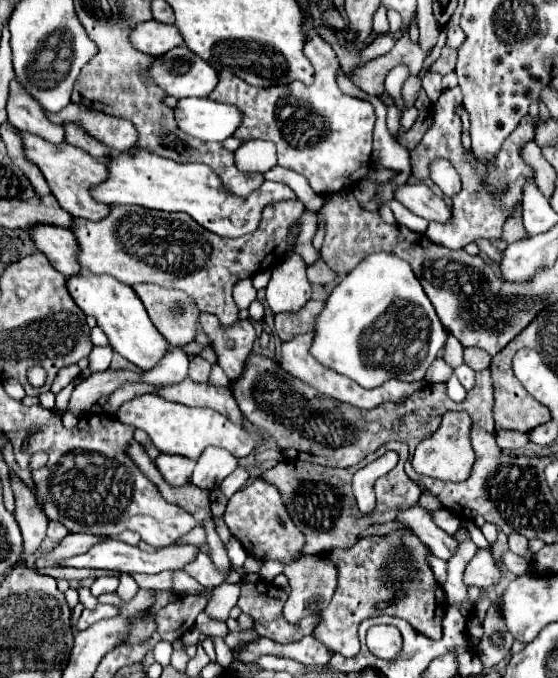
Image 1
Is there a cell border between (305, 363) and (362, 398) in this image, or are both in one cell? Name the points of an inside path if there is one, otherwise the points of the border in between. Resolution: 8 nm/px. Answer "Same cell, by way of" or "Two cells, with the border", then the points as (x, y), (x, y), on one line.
Same cell, by way of (329, 389)

